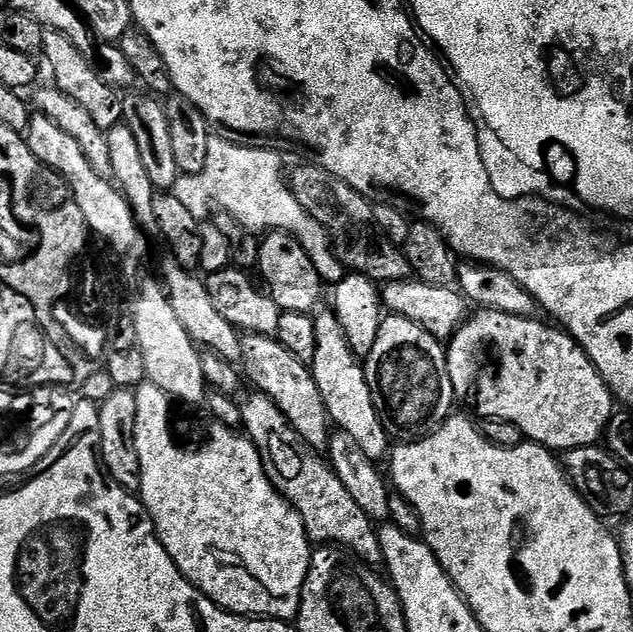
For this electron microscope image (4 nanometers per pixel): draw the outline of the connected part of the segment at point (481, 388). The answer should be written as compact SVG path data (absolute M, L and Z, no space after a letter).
M481 309L477 311L474 317L472 314L447 345L447 367L451 375L453 396L458 402L466 401L478 413L478 418L507 419L507 423L515 423L515 427L519 427L519 431L523 431L526 439L532 444L544 445L546 449L564 451L567 449L578 449L584 445L596 445L604 438L605 428L608 427L609 420L613 418L615 412L613 392L609 389L609 384L599 375L593 360L585 354L583 346L577 344L575 338L570 337L568 333L560 328L554 327L552 324L549 325L544 325L541 319L507 315L503 311L495 311L494 309Z

